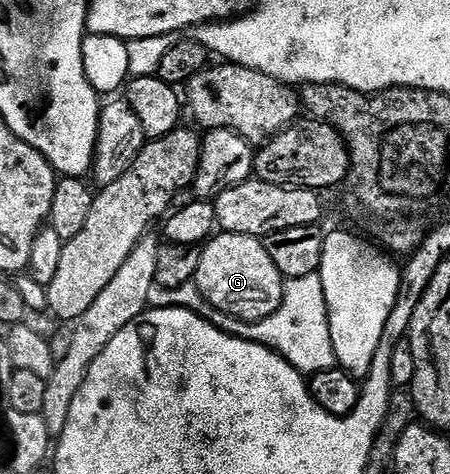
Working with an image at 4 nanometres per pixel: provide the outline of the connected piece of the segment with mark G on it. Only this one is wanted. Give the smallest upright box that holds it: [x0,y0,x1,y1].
[193,232,287,322]

